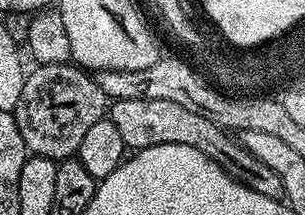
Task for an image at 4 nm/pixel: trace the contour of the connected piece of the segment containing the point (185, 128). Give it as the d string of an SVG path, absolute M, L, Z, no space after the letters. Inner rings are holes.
M119 99L108 106L107 119L115 123L126 150L136 151L167 143L195 147L212 157L216 156L216 151L219 150L221 163L226 166L229 174L236 181L242 181L247 187L259 191L259 195L284 198L283 183L279 175L271 171L271 167L267 167L267 163L255 159L255 155L251 155L251 151L243 148L236 136L230 135L214 121L207 119L207 115L199 115L199 111L191 111L191 107L183 107L179 103L167 103L167 99Z

